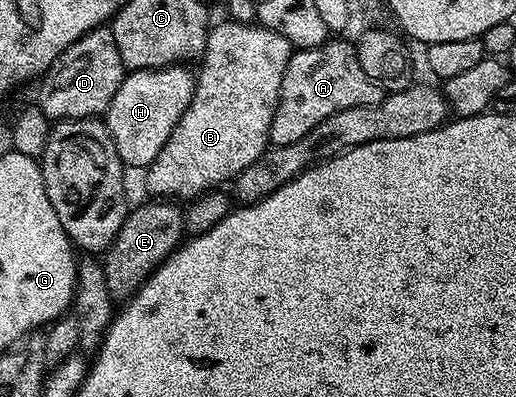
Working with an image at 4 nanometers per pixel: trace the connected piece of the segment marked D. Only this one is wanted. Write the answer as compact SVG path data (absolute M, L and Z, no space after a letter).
M113 28L93 29L79 41L72 43L72 47L64 50L58 60L46 70L40 81L42 90L38 93L37 108L42 109L44 115L54 123L81 117L98 117L105 114L127 72Z

